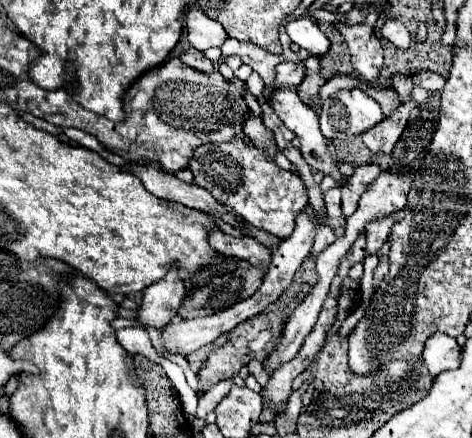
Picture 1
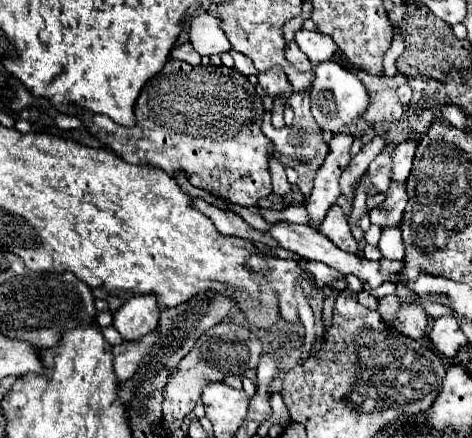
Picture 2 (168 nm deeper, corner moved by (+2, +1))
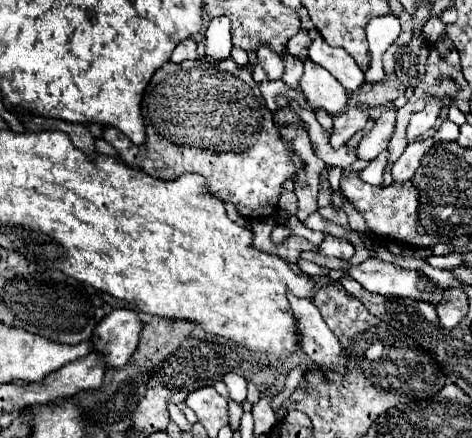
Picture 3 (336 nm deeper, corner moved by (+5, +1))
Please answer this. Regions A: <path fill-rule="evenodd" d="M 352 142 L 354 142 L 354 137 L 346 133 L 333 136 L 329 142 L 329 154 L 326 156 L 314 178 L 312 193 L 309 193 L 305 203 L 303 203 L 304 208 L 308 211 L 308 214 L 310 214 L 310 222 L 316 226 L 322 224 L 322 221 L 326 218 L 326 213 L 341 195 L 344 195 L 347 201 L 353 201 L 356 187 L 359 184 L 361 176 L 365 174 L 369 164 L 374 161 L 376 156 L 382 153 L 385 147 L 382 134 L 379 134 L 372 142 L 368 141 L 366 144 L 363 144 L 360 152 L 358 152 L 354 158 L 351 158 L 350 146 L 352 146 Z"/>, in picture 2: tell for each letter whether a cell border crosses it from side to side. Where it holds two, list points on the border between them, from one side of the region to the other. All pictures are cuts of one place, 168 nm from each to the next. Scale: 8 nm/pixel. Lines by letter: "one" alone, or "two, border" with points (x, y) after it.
A: two, border (351, 158), (338, 180), (341, 194)

